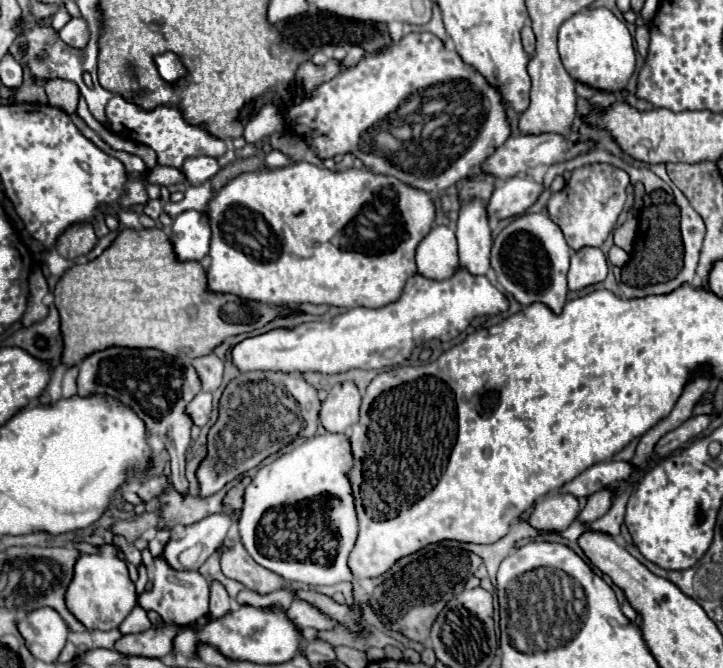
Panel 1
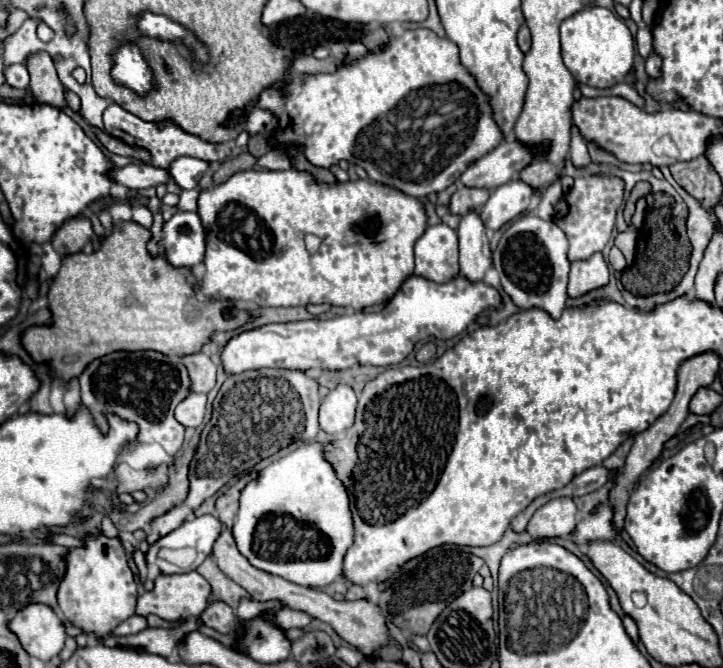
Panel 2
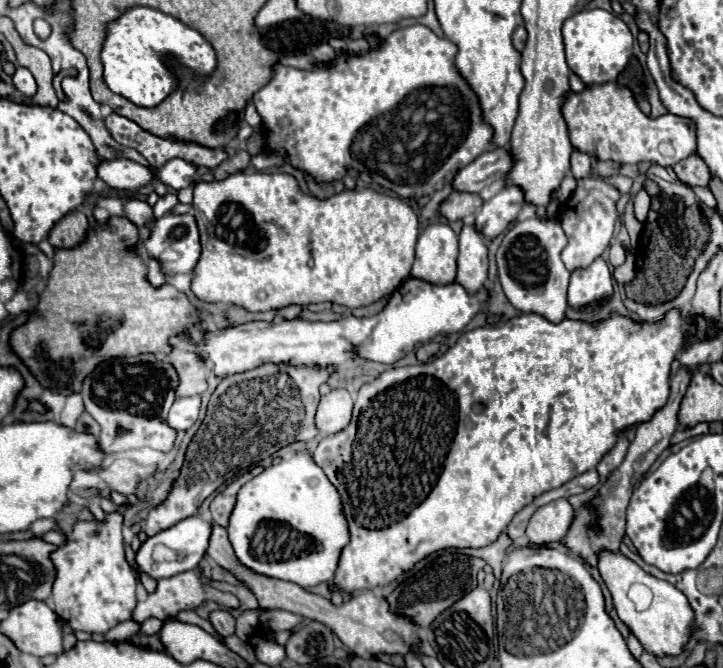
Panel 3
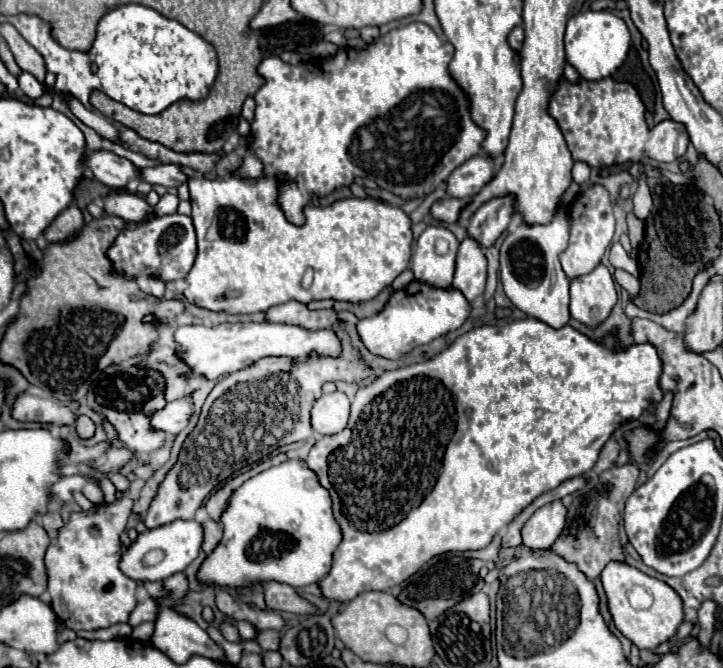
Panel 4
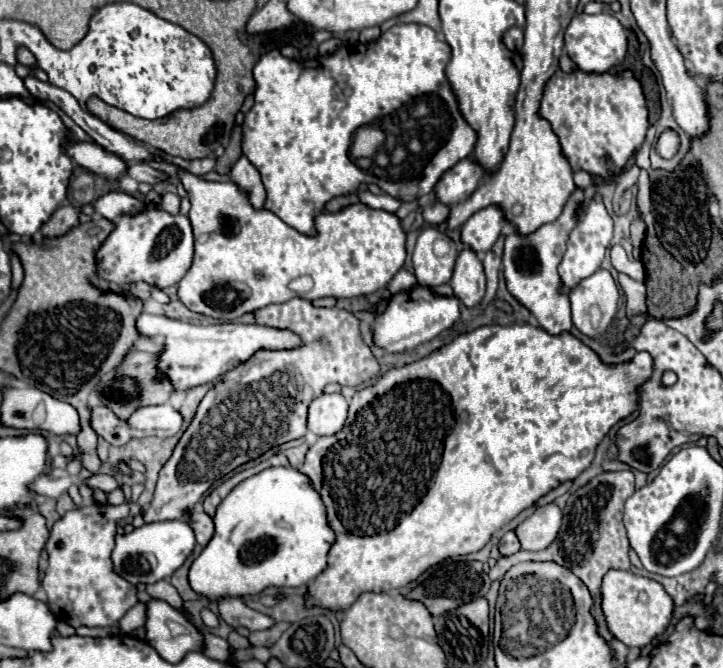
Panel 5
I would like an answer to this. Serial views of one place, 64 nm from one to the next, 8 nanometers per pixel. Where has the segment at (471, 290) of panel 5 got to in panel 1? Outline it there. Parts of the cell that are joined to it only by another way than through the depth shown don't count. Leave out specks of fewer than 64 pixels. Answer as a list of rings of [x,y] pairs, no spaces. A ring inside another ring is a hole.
[[[482,200],[464,202],[464,206],[460,208],[456,238],[458,238],[460,266],[474,276],[486,274],[490,270],[492,238]]]

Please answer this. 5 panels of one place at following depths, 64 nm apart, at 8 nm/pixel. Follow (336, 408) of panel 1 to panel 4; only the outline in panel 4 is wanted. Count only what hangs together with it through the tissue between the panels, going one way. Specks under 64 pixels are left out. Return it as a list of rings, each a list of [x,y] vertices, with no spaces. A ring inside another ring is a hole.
[[[344,392],[322,394],[312,408],[312,428],[318,434],[338,434],[346,428],[350,412],[350,400]]]

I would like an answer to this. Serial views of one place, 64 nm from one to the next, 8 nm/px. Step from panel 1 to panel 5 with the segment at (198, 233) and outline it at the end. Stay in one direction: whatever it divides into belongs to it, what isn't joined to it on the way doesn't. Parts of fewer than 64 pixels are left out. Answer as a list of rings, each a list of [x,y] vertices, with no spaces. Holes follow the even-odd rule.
[[[146,206],[136,214],[122,214],[114,222],[114,230],[96,250],[96,276],[100,280],[124,286],[148,282],[154,288],[176,286],[188,272],[194,256],[194,238],[188,216],[168,214],[158,206]]]

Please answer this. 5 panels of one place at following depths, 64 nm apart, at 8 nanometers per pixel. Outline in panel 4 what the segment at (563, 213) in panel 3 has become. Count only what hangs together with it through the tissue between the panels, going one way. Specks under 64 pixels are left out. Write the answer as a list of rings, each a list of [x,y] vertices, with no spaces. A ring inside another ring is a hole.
[[[592,186],[592,188],[584,188],[576,202],[570,204],[568,208],[570,214],[570,244],[568,248],[562,252],[560,262],[562,262],[562,270],[566,272],[568,280],[574,280],[576,276],[584,276],[588,272],[592,272],[592,268],[596,268],[596,264],[600,264],[608,244],[612,242],[614,236],[614,216],[612,216],[612,204],[608,198],[608,192],[602,186]]]

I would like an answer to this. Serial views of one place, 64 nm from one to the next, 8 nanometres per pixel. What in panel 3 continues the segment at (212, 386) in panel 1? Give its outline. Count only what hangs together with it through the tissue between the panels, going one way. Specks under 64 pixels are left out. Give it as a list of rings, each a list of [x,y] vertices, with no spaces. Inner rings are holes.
[[[172,336],[168,344],[172,346],[172,350],[170,354],[166,354],[166,360],[176,368],[176,374],[180,376],[180,384],[176,386],[176,398],[202,394],[206,390],[208,366],[200,362],[194,348],[178,336]]]

